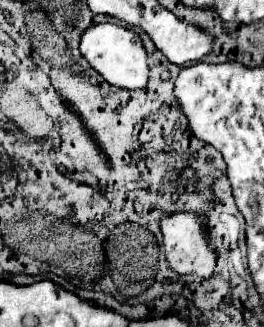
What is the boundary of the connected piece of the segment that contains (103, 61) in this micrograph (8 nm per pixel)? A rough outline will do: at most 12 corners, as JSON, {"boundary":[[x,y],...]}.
{"boundary":[[92,24],[80,54],[116,88],[148,82],[136,32]]}

